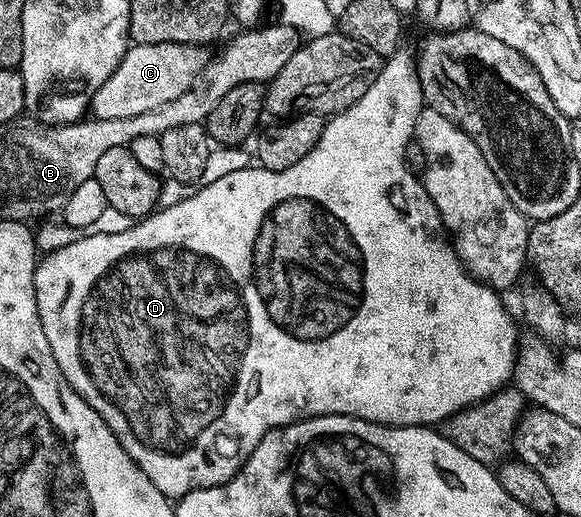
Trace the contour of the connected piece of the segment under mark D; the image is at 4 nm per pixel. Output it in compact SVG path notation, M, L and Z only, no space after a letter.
M406 49L394 51L386 56L383 68L377 73L376 80L371 84L365 95L356 104L345 107L344 111L330 116L324 122L323 132L313 145L313 149L297 165L293 165L284 171L266 171L261 166L250 165L233 172L227 177L221 177L212 184L202 184L195 195L179 204L164 207L153 211L150 215L132 222L126 232L101 233L100 235L82 234L78 241L58 248L53 252L53 259L49 260L47 267L36 266L35 269L35 300L41 317L41 325L45 329L45 338L52 347L51 352L69 385L79 394L92 409L105 421L129 457L149 477L149 481L158 483L161 493L172 501L178 501L191 491L220 487L222 483L228 483L232 477L245 465L248 457L257 449L259 443L271 431L278 427L287 427L290 423L297 423L300 419L313 419L316 415L348 415L354 419L364 419L370 423L380 423L386 427L422 427L424 425L439 425L450 415L455 415L465 407L472 407L474 403L480 403L490 399L496 391L500 390L508 382L512 369L517 360L517 343L515 345L515 323L511 320L509 312L503 308L500 292L495 288L480 283L463 267L463 262L455 255L455 249L451 246L450 238L443 226L439 211L433 205L433 201L427 196L423 188L423 180L407 168L405 161L405 149L413 142L417 117L425 109L423 101L423 89L419 80L419 68L414 54Z

